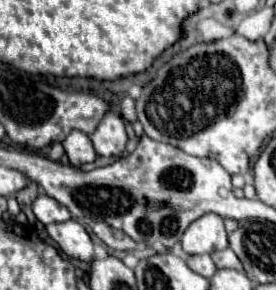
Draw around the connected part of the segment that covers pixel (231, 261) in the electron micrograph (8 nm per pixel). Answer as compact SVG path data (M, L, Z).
M222 249L222 251L214 251L212 253L212 261L216 263L218 269L236 269L236 271L244 271L240 259L236 257L236 253L232 249Z

